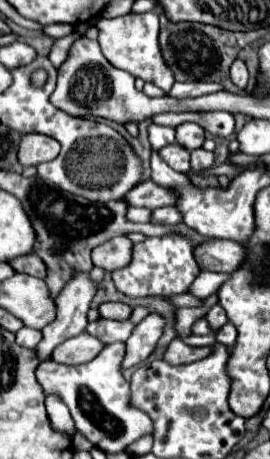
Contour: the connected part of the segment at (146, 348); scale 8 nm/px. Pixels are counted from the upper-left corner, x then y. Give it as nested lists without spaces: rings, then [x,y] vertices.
[[[148,314],[126,340],[126,354],[122,360],[122,370],[128,370],[144,362],[156,348],[158,338],[162,336],[164,318],[160,314]]]

